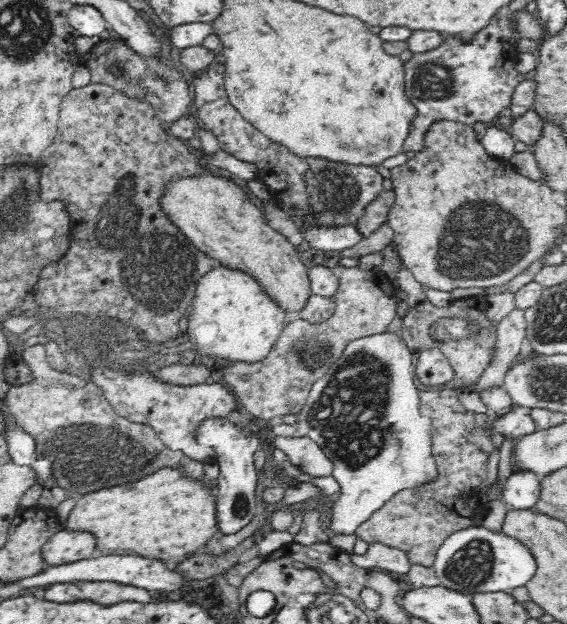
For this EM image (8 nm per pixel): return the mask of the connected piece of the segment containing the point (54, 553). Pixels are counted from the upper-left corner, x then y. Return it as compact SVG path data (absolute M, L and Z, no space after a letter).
M62 528L43 544L42 555L46 564L58 566L92 558L94 548L96 539L92 533Z

